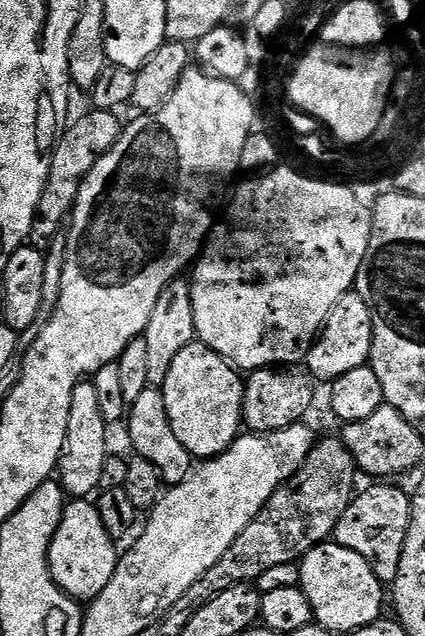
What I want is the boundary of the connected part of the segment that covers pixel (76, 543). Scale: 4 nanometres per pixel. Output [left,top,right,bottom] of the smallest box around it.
[48,499,117,601]

